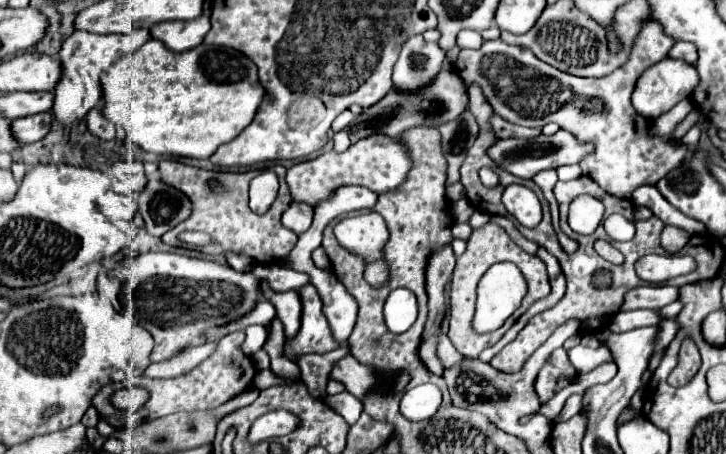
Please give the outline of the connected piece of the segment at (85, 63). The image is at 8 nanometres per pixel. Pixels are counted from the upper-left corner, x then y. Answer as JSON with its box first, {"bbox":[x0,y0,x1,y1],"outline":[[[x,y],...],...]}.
{"bbox":[53,30,151,132],"outline":[[[77,30],[63,42],[59,50],[61,78],[55,86],[53,110],[65,132],[101,102],[101,84],[99,84],[101,72],[109,68],[113,62],[121,60],[123,56],[139,50],[139,46],[143,46],[149,38],[151,38],[149,30],[131,30],[127,34],[107,34],[107,36]]]}

